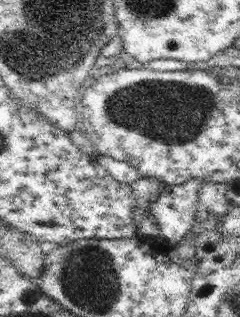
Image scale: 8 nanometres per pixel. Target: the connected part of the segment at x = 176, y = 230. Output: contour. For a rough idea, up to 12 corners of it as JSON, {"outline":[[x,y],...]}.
{"outline":[[201,183],[166,185],[149,211],[178,244],[194,227]]}

